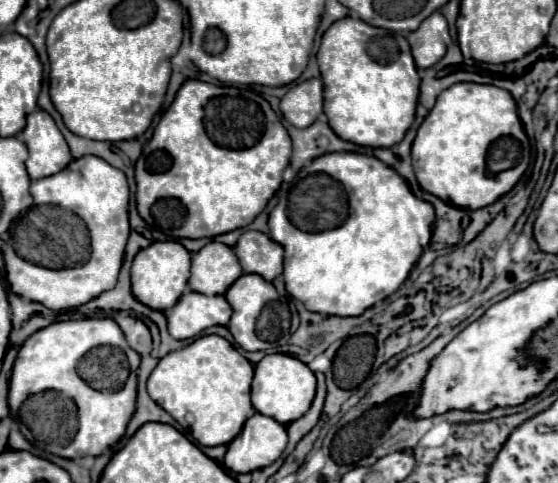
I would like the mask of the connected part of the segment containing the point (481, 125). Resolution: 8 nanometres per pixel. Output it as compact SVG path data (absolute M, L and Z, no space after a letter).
M455 83L445 89L421 123L411 149L419 185L445 203L463 209L481 209L509 193L529 165L529 139L509 91Z

